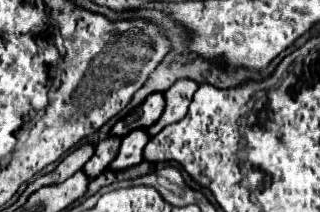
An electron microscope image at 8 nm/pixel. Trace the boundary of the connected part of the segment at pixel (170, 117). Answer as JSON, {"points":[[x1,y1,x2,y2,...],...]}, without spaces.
{"points":[[182,78,182,82,174,82,174,86,170,86,170,90,164,92,164,96,166,96,164,114,160,116,160,120,156,124,152,124,148,128,148,134,156,136,164,126,178,122,188,112,188,106,190,106,196,90,198,90,198,84,192,82,190,78]]}

